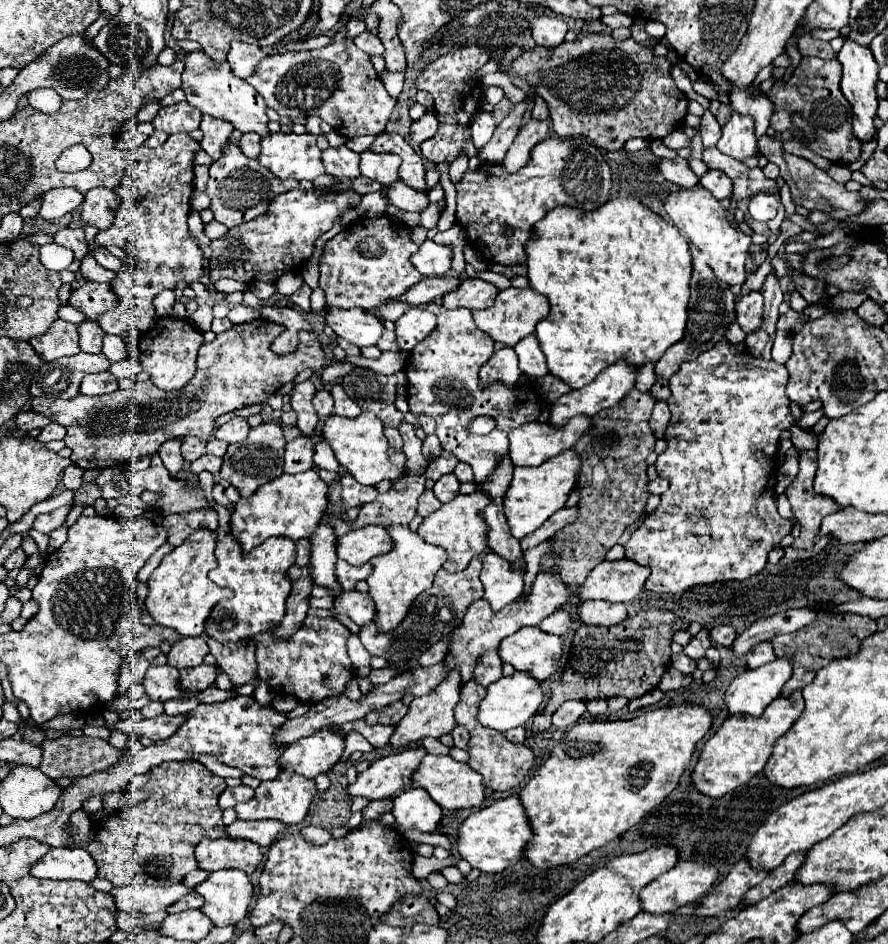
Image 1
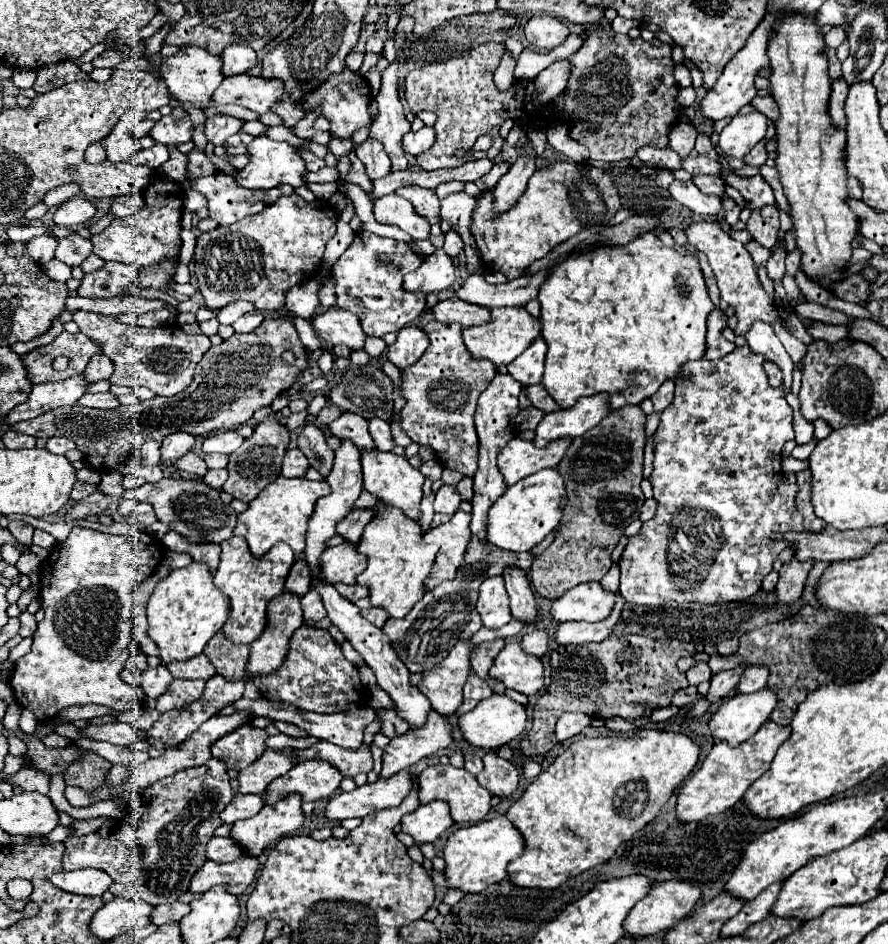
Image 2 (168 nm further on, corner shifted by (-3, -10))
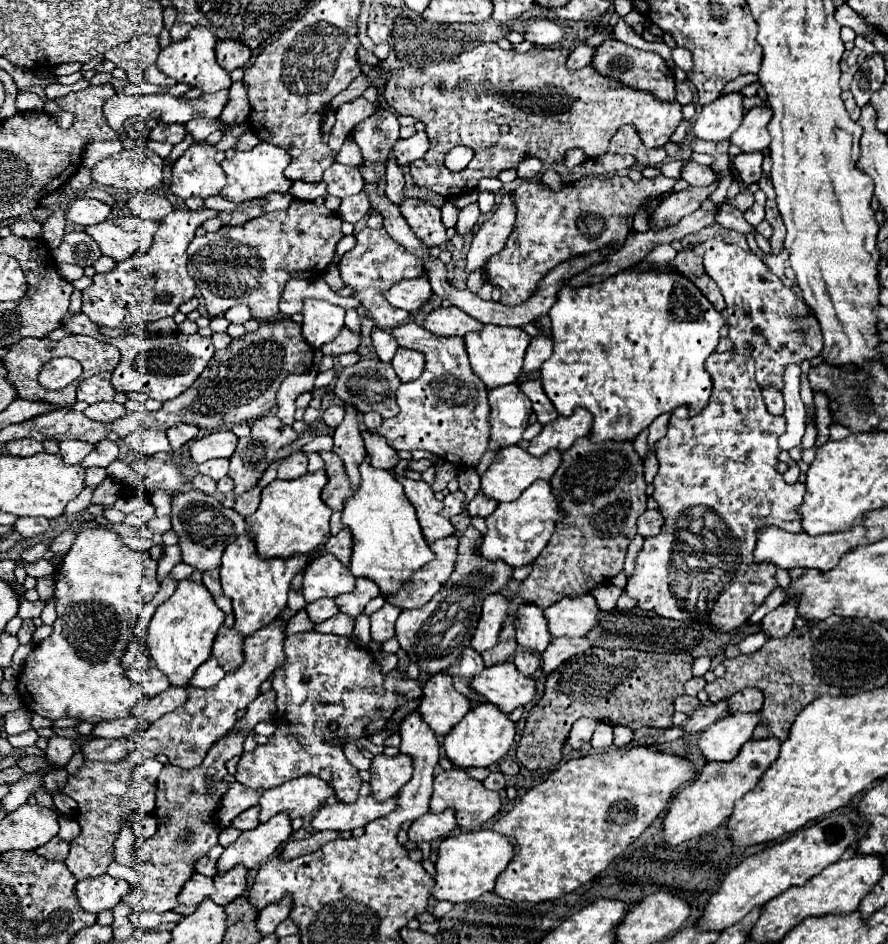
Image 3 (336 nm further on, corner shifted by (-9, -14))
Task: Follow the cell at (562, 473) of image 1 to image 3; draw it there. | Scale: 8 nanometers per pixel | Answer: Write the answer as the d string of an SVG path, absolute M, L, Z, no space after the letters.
M536 480L536 484L524 490L524 496L508 504L498 504L498 508L486 518L488 532L484 536L480 552L488 560L502 558L512 568L520 568L532 562L546 548L558 518L560 518L560 506L558 500L552 496L552 486L548 484L548 480Z

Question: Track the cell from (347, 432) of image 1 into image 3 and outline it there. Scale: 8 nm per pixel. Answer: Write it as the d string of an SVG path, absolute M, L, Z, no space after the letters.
M390 470L390 472L404 486L406 498L416 508L418 522L420 522L422 532L424 532L424 536L426 536L428 542L434 542L438 538L446 538L446 536L456 534L456 530L450 524L450 520L446 520L446 518L440 516L442 502L438 502L434 498L434 490L424 480L410 480L406 476L398 476L394 470Z

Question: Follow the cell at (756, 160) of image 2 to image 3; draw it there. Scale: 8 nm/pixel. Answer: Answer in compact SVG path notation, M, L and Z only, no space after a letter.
M754 152L754 154L738 154L734 156L734 166L736 170L740 172L744 184L752 184L752 182L758 182L762 178L762 160L764 160L764 154L762 152Z

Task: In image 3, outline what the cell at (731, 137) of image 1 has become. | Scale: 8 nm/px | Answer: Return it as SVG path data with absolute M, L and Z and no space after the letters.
M752 108L746 112L740 128L732 134L730 142L742 152L760 152L770 146L770 134L766 130L772 120L770 108Z

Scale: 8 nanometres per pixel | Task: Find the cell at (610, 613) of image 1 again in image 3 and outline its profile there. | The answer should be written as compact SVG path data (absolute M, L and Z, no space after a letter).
M570 636L554 638L542 654L542 668L546 674L550 674L564 660L568 660L570 656L574 656L582 650L588 650L588 648L592 648L592 642L586 636L582 636L582 638L570 638Z

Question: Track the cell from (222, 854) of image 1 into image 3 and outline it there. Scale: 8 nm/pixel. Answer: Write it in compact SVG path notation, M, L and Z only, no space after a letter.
M238 864L230 872L216 876L194 874L188 884L184 884L178 900L186 906L198 906L204 898L216 900L216 904L226 906L228 902L240 898L246 892L246 874L248 868Z

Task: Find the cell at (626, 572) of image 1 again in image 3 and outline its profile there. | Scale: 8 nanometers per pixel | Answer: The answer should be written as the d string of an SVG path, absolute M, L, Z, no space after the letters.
M580 594L562 598L544 610L548 618L548 630L554 638L558 636L586 636L592 626L600 620L600 608L592 594Z

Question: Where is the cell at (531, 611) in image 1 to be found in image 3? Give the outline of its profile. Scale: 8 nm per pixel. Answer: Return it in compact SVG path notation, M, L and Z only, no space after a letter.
M448 672L432 674L426 680L424 696L418 710L424 722L436 734L448 734L450 728L454 728L470 708L472 702L454 690L452 676L448 676Z

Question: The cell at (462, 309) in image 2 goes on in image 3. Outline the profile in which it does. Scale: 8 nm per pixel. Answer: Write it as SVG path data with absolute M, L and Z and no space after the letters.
M436 308L428 314L424 328L428 328L432 334L438 336L466 336L468 332L480 332L484 324L478 320L472 320L466 312L460 312L460 308Z

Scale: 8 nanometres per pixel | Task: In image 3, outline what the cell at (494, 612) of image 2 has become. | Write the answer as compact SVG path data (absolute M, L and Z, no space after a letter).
M490 594L484 600L482 606L482 618L478 622L478 628L472 638L472 648L478 652L484 652L492 646L496 646L496 640L500 636L500 628L504 628L506 618L510 616L510 598L504 594Z

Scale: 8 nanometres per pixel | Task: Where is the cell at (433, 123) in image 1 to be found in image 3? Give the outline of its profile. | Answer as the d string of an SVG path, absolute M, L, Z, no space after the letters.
M416 132L412 138L406 140L398 140L390 152L390 156L396 156L396 160L404 166L404 164L412 164L416 158L424 156L430 148L430 140L426 136L426 132Z

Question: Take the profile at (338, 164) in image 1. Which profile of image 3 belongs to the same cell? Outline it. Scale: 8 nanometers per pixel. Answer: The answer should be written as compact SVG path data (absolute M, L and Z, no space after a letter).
M296 180L290 188L290 194L294 198L300 198L300 200L316 200L318 196L326 196L328 194L328 186L324 182L300 182Z

